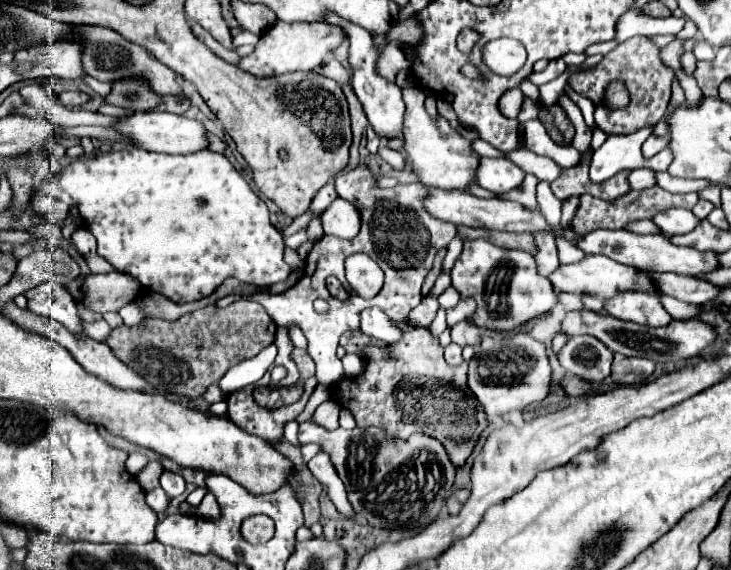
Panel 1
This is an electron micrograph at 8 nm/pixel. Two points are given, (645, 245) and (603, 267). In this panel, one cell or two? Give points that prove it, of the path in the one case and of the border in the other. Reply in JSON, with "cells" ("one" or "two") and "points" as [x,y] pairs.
{"cells":"two","points":[[586,255],[602,254],[615,262],[625,264],[625,266],[632,266],[633,268],[645,271]]}

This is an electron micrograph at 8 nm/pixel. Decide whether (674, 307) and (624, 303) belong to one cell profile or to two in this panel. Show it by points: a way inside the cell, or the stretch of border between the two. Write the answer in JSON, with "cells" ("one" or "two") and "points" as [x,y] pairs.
{"cells":"two","points":[[659,297],[662,306],[665,307],[665,310],[674,319]]}

